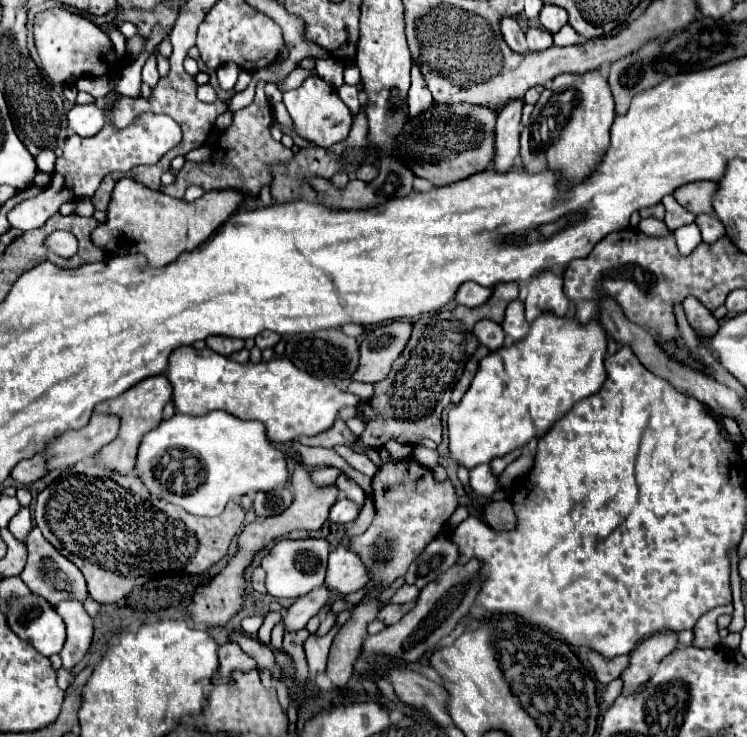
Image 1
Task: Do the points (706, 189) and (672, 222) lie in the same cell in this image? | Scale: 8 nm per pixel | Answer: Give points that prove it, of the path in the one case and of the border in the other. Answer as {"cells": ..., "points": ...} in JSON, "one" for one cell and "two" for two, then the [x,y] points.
{"cells":"two","points":[[673,194],[673,197],[675,197],[679,205],[685,207],[687,211],[691,211],[691,213],[698,214]]}

